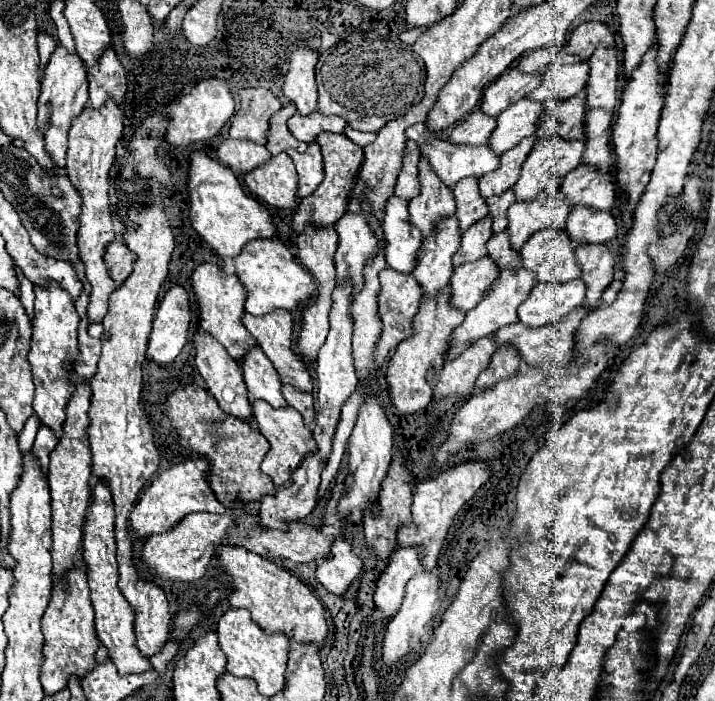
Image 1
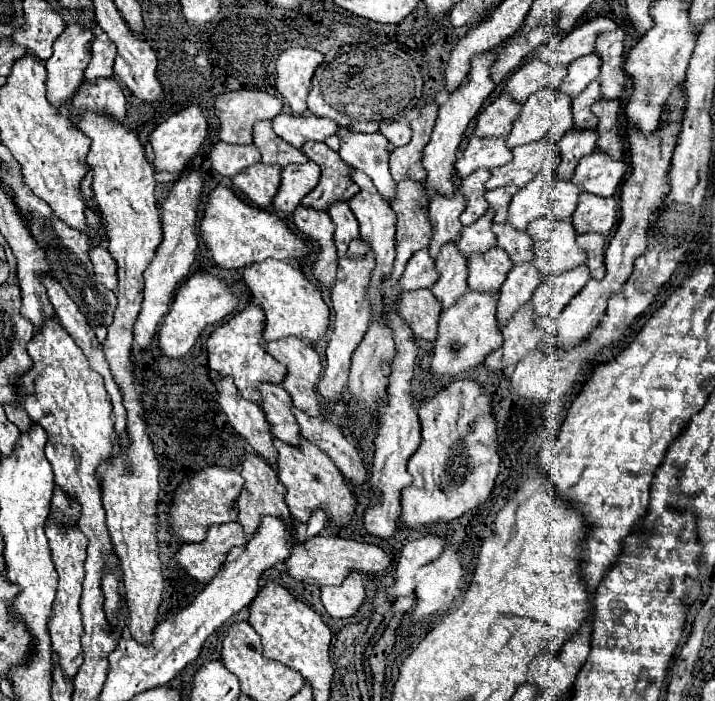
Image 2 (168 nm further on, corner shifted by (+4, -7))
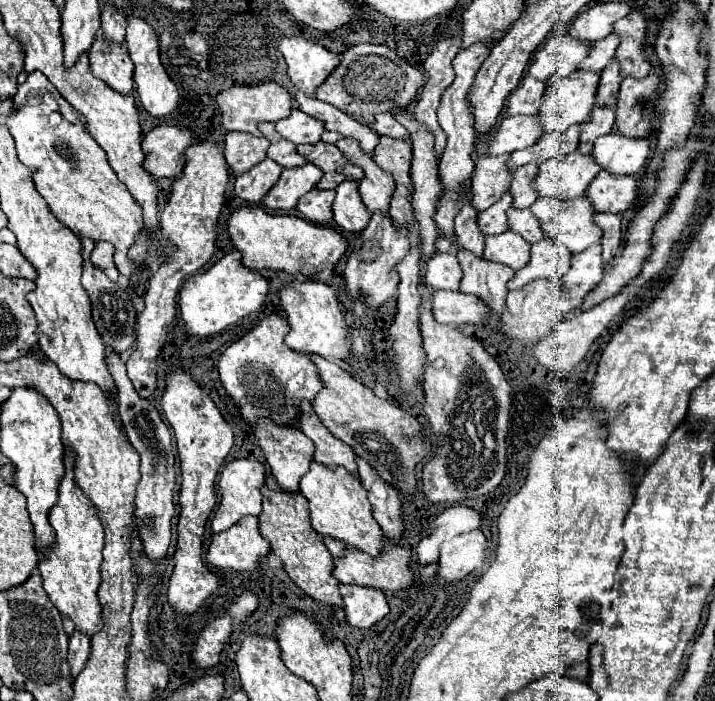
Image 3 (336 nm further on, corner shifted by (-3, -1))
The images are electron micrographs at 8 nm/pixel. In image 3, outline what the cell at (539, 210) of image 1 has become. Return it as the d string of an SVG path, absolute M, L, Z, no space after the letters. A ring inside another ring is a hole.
M572 152L564 158L554 158L540 164L532 188L538 198L570 200L582 196L598 172L600 168L596 168L596 162L592 162L590 156Z

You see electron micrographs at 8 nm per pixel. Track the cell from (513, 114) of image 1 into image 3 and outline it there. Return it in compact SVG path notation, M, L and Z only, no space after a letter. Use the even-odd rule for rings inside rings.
M576 70L566 78L554 74L548 80L546 96L544 96L544 102L542 102L542 108L540 108L542 132L544 134L554 132L554 130L566 132L570 126L586 122L590 118L590 112L592 112L592 106L594 106L594 92L596 92L598 80L600 80L600 74L592 74L588 70Z

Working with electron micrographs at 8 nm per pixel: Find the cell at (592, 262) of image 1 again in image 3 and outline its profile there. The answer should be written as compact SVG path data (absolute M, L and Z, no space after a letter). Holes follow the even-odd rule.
M594 214L594 222L602 228L602 256L610 262L622 248L622 214Z

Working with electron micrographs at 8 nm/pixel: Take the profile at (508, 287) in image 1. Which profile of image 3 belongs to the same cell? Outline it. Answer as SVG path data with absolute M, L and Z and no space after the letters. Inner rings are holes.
M548 236L542 242L532 244L530 248L530 262L514 274L508 282L508 290L520 290L522 286L534 280L560 280L570 268L570 250L566 246L558 246Z

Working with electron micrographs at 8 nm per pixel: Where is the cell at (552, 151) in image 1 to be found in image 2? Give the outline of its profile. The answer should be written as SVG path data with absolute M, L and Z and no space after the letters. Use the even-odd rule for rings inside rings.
M571 128L555 146L561 152L561 162L559 166L553 170L553 174L557 174L557 178L565 178L571 180L579 160L587 154L591 154L595 150L595 142L597 142L597 130L581 130L581 128Z

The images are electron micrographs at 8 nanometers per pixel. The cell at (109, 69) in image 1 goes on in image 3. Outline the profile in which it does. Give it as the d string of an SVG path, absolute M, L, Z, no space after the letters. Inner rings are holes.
M112 6L102 8L102 32L106 44L124 44L124 30L126 30L124 18L126 16Z

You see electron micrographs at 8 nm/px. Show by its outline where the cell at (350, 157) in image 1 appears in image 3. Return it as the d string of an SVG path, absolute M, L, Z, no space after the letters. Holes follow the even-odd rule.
M320 140L316 144L298 146L298 152L324 172L322 180L316 184L318 190L330 190L346 180L360 182L364 178L362 170L358 166L352 166L352 162L348 162L348 158L344 158L334 144L326 144Z

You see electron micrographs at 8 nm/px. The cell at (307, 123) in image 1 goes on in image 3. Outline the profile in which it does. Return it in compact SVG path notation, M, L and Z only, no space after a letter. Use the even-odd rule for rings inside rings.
M292 108L290 116L276 124L280 136L294 144L316 144L324 132L324 122L318 118L310 118L298 108Z

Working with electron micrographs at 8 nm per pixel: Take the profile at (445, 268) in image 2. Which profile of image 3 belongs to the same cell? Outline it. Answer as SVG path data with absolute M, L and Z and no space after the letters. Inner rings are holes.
M464 206L464 210L460 210L460 214L456 216L456 242L462 250L468 250L476 256L482 256L482 248L484 248L484 234L478 232L476 226L476 210L472 210L472 206Z

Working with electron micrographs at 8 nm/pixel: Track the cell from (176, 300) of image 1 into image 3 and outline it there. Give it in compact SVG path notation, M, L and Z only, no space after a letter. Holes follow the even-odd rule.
M230 250L222 260L212 264L208 270L188 278L180 290L180 316L188 336L206 338L228 324L238 322L240 318L256 312L268 294L268 280L260 272L252 272L240 262L240 252Z

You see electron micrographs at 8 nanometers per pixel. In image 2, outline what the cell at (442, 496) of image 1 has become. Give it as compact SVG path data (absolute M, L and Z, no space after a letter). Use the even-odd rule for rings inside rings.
M451 380L419 406L421 446L409 460L413 484L403 490L401 520L409 528L425 528L433 522L455 520L487 500L499 474L497 422L493 418L493 398L483 394L477 380Z

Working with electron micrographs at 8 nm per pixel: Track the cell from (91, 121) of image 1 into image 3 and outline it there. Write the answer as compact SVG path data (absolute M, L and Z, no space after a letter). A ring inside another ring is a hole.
M96 38L96 46L88 52L90 70L96 78L104 80L112 90L120 90L120 94L132 94L134 88L134 64L128 58L126 46L116 46L116 50L108 50L104 46L104 38Z

